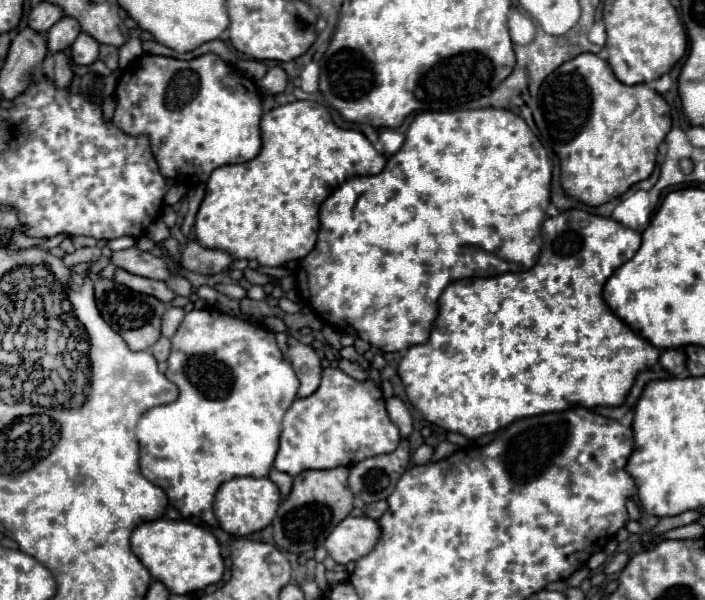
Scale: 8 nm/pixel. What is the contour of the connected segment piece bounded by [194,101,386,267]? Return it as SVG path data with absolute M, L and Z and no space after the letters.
M294 101L274 107L264 113L260 129L264 145L256 159L240 165L224 165L212 171L194 227L198 243L208 249L228 251L232 259L254 259L260 265L278 267L286 261L302 259L314 249L318 209L324 199L352 177L378 175L386 165L386 157L372 147L364 133L336 127L328 109L314 101Z

